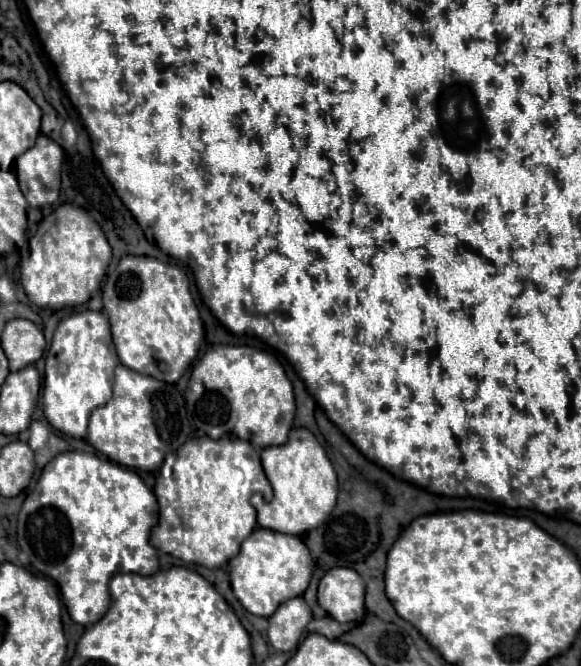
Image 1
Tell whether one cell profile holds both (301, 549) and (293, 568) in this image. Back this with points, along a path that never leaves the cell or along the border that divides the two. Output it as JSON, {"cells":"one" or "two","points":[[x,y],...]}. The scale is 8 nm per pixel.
{"cells":"one","points":[[292,558]]}

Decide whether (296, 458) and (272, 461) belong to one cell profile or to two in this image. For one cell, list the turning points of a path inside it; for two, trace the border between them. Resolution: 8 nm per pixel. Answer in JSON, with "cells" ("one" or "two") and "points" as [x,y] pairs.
{"cells":"one","points":[[293,481],[271,469]]}

